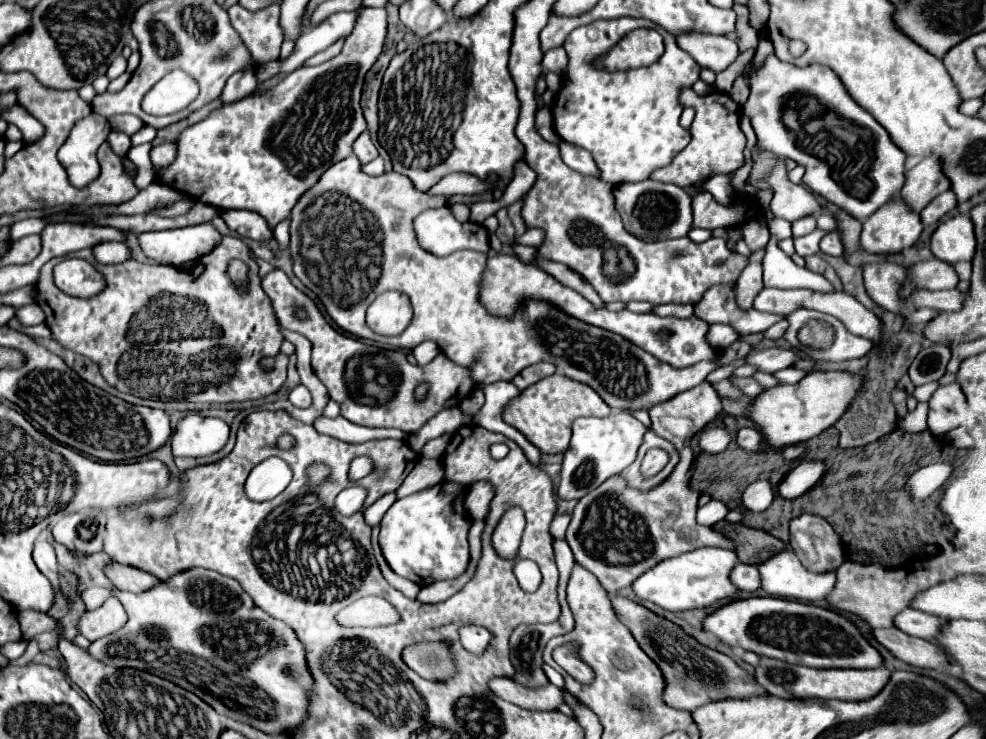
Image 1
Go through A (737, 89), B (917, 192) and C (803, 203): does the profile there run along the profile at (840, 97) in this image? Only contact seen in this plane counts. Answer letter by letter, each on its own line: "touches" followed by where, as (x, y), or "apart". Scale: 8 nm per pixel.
A: touches (749, 92)
B: touches (903, 182)
C: touches (807, 188)

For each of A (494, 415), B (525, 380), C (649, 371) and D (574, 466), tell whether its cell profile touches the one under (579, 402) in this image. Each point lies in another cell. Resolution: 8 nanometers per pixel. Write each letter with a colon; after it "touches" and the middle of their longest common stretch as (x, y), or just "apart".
A: touches (516, 427)
B: touches (539, 380)
C: touches (587, 385)
D: touches (580, 417)

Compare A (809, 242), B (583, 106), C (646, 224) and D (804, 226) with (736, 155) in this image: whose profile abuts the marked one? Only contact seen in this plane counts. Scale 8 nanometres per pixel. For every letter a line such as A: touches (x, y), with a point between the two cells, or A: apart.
A: apart
B: touches (675, 155)
C: touches (670, 183)
D: apart

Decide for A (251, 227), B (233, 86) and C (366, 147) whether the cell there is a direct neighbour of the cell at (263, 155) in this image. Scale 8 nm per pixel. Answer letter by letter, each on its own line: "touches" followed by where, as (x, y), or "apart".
A: touches (253, 211)
B: touches (239, 99)
C: touches (355, 139)

